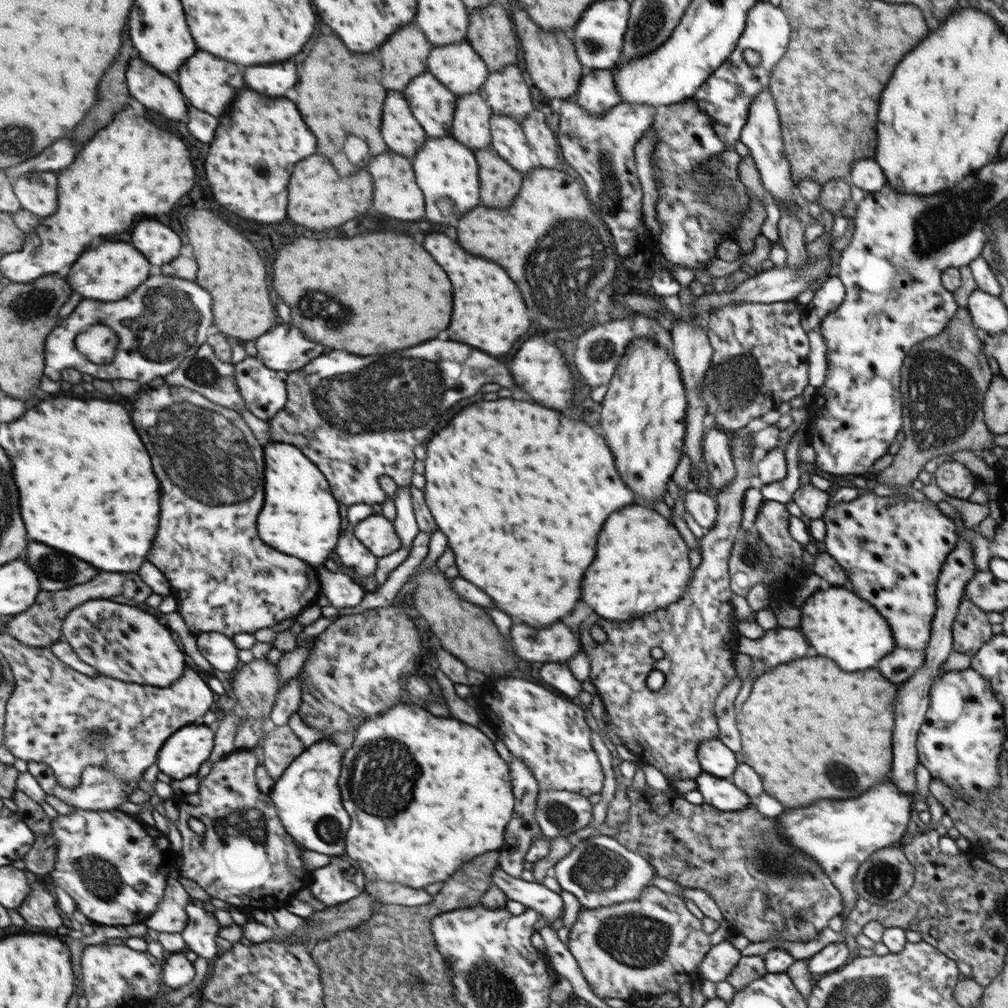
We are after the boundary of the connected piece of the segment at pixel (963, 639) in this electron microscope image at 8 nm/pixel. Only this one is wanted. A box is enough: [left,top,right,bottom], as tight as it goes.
[950,594,991,657]

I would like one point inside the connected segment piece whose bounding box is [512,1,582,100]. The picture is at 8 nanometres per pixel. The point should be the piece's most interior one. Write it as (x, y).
(550, 59)

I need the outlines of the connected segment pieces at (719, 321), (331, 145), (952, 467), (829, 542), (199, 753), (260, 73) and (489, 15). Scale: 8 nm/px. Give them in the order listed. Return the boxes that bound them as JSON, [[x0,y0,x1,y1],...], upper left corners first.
[[702,300,807,435],[297,36,385,176],[933,460,977,499],[820,489,957,651],[159,722,215,780],[245,62,299,96],[465,6,517,74]]

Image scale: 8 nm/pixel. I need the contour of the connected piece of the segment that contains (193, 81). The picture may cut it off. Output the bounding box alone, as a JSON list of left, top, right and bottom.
[178,52,241,116]

